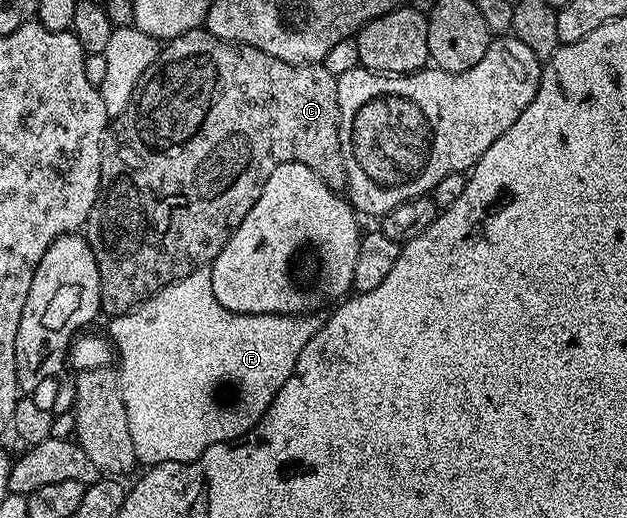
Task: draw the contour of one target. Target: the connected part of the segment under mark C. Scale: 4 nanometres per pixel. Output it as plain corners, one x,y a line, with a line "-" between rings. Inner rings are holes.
204,29
188,31
168,40
160,48
154,63
142,73
127,109
111,119
105,133
105,142
101,145
101,188
83,228
85,240
95,253
95,265
99,269
101,311
107,313
106,316
109,317
126,315
144,299
151,298
154,293
171,285
175,280
187,277
192,271
202,270
206,265
212,264
223,249
223,245
227,245
227,241
243,221
243,217
247,217
255,201
259,201
263,185
267,185
267,177
271,177
271,173
275,173
275,169
284,163
307,165
334,193
346,190
345,166
339,141
337,76
332,75
321,63
279,61
279,57
271,57
271,53
263,53
263,49
255,49
246,43
232,43
220,39

